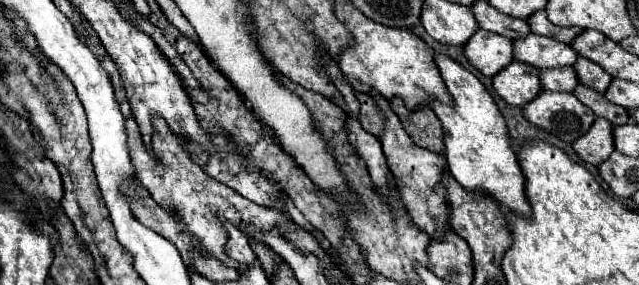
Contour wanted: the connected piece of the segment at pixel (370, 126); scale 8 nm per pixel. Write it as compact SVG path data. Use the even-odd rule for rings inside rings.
M356 93L360 102L360 121L362 127L372 135L380 137L384 131L384 115L378 109L378 105L374 103L374 99L365 93Z

